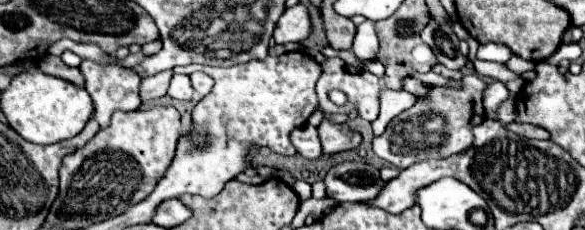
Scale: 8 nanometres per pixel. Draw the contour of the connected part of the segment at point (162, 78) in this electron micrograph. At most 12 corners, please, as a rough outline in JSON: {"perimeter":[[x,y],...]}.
{"perimeter":[[173,71],[141,81],[143,103],[167,93]]}

